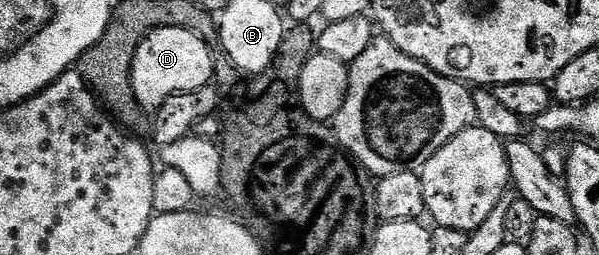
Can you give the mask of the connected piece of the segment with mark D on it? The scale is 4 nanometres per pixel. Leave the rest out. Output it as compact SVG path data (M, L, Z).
M182 28L151 30L142 40L132 61L132 87L138 104L149 112L160 109L161 104L175 94L193 93L209 85L212 79L213 47L198 36Z

